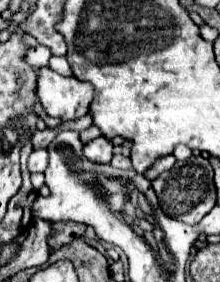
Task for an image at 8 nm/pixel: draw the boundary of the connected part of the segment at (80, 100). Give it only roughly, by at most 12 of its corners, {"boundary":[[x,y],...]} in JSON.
{"boundary":[[39,69],[33,111],[53,129],[89,113],[93,87]]}

